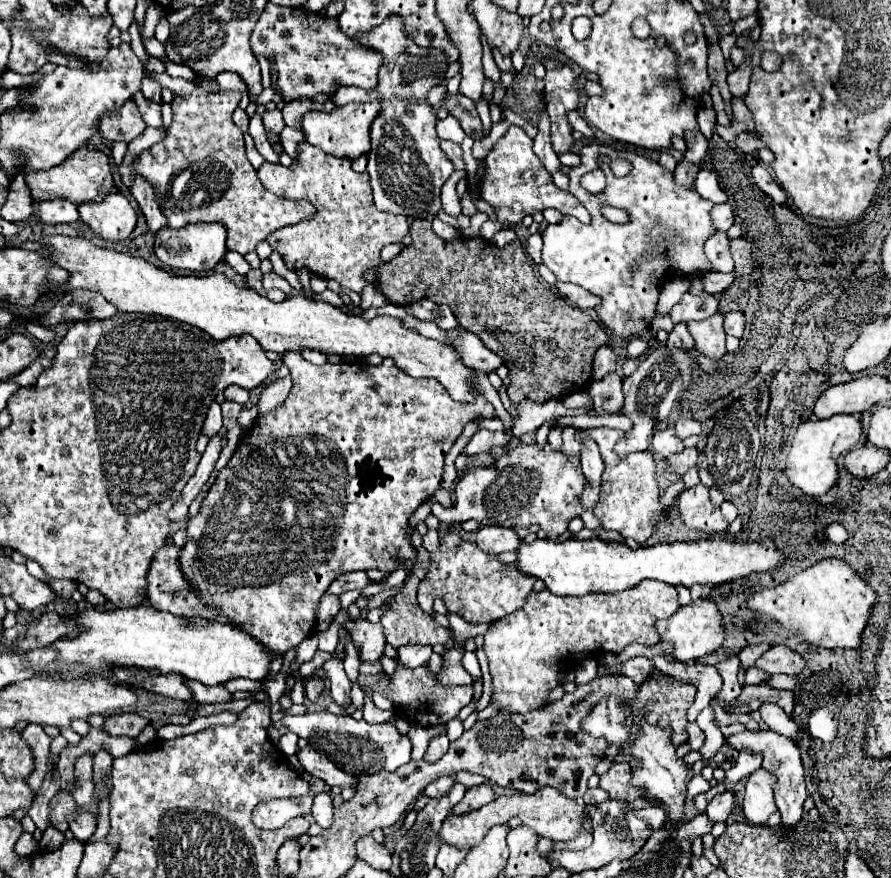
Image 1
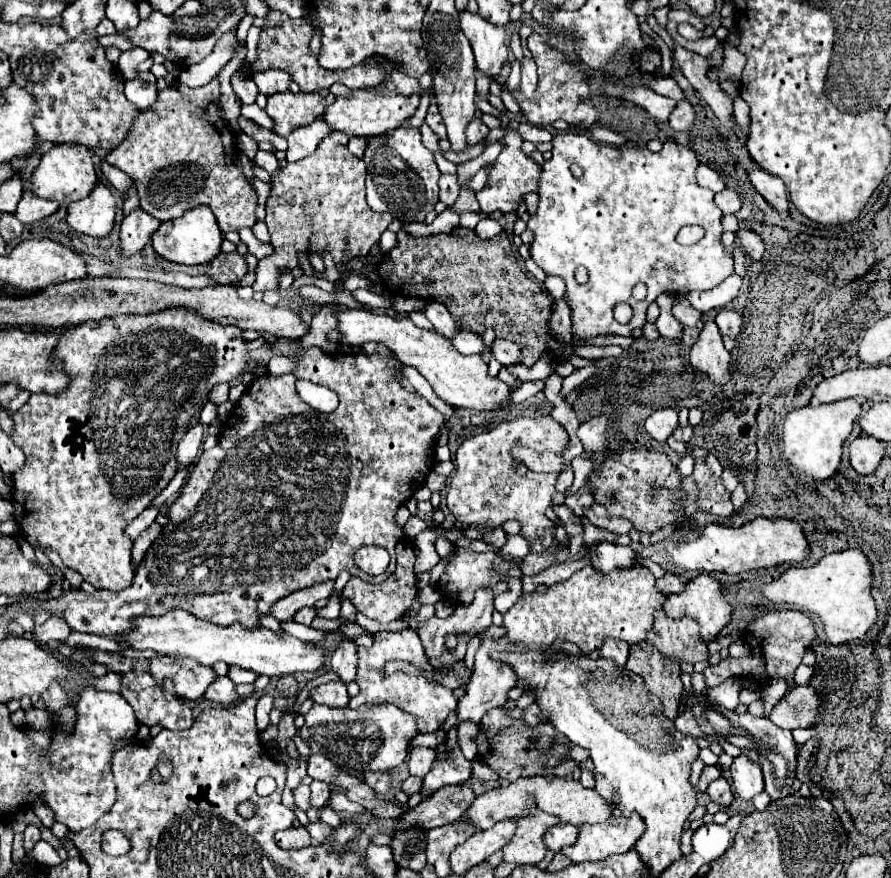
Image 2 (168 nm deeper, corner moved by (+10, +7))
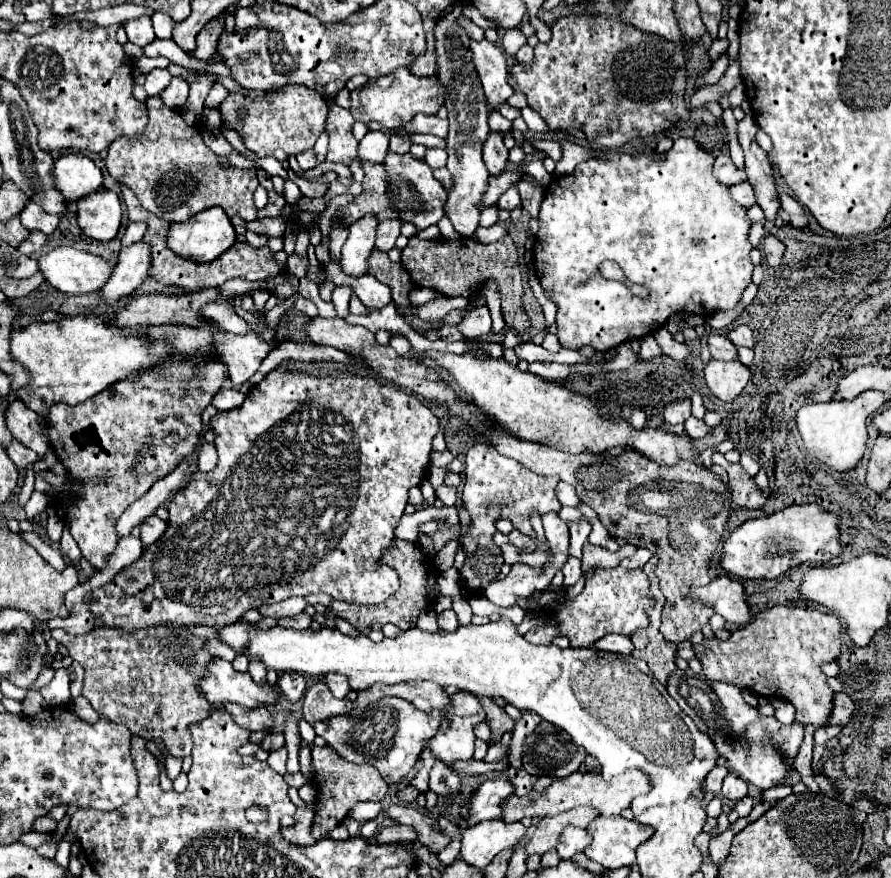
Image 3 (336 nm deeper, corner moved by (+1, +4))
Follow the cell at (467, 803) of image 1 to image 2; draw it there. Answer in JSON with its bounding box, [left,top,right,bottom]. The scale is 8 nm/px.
[399,784,475,830]

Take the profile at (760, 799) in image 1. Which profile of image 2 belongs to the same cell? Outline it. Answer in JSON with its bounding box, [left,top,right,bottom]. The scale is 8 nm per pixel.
[731,756,763,802]

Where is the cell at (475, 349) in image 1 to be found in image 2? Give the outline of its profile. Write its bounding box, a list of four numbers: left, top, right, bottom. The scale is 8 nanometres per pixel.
[491,340,519,366]

